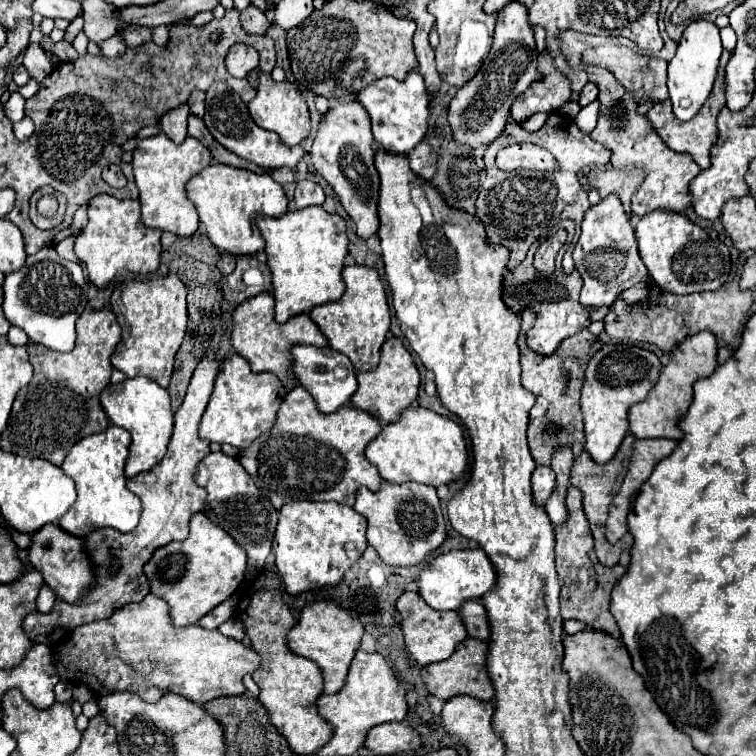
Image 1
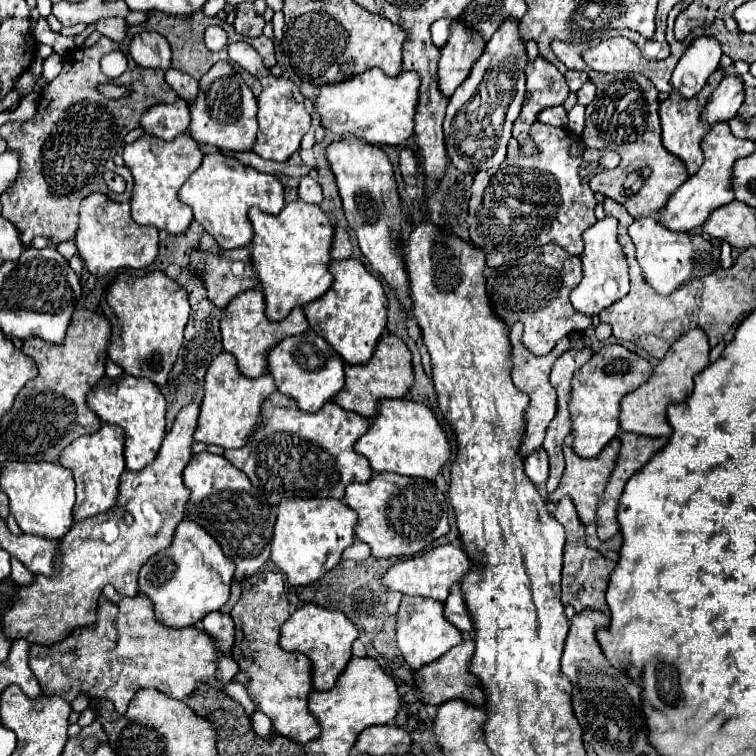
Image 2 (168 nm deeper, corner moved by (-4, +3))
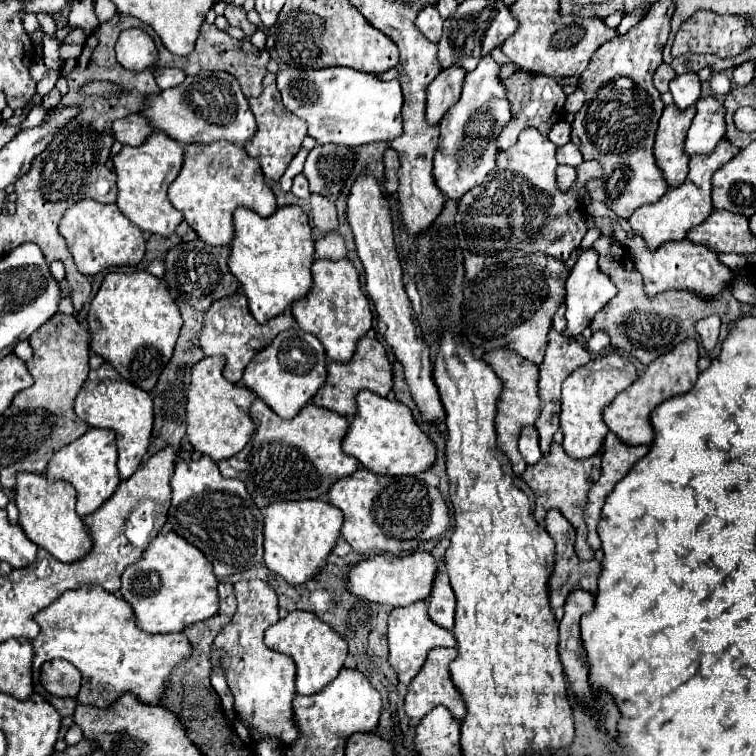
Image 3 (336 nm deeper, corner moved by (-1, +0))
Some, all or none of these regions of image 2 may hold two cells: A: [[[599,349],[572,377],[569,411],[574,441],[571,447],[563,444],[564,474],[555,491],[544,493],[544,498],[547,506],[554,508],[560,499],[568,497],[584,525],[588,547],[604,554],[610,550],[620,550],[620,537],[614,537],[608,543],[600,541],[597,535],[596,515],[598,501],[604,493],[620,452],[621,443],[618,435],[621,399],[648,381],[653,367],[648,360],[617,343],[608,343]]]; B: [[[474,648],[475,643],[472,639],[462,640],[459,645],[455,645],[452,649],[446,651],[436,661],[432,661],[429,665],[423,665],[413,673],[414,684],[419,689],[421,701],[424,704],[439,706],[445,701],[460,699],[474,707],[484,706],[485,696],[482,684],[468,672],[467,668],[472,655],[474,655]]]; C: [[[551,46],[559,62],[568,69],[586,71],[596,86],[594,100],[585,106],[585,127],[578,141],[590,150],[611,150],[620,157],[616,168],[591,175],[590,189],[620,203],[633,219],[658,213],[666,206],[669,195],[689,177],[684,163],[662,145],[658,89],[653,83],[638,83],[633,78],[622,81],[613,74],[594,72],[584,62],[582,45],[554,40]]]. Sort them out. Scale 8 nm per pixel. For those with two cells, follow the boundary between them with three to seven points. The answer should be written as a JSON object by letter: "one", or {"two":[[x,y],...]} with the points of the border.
{"A":{"two":[[617,435],[596,456],[590,458],[579,456],[571,447]]},"B":"one","C":"one"}

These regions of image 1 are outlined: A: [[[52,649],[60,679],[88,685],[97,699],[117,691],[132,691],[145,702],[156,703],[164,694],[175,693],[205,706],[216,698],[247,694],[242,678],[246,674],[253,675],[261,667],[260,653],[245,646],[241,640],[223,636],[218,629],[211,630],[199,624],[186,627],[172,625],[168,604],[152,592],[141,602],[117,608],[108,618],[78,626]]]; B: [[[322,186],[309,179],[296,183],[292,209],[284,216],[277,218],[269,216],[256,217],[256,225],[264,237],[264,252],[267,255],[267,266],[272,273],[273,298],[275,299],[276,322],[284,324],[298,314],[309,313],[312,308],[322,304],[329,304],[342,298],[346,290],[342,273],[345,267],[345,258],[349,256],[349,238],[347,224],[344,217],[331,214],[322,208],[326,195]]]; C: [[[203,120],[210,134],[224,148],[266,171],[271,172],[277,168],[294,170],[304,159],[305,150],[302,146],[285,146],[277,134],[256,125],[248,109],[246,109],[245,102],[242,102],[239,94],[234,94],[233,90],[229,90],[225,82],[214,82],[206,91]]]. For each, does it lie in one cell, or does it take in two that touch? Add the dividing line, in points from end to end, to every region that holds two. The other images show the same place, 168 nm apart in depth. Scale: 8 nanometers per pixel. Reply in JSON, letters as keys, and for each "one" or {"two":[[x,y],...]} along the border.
{"A":"one","B":{"two":[[320,205],[306,207],[292,208]]},"C":"one"}

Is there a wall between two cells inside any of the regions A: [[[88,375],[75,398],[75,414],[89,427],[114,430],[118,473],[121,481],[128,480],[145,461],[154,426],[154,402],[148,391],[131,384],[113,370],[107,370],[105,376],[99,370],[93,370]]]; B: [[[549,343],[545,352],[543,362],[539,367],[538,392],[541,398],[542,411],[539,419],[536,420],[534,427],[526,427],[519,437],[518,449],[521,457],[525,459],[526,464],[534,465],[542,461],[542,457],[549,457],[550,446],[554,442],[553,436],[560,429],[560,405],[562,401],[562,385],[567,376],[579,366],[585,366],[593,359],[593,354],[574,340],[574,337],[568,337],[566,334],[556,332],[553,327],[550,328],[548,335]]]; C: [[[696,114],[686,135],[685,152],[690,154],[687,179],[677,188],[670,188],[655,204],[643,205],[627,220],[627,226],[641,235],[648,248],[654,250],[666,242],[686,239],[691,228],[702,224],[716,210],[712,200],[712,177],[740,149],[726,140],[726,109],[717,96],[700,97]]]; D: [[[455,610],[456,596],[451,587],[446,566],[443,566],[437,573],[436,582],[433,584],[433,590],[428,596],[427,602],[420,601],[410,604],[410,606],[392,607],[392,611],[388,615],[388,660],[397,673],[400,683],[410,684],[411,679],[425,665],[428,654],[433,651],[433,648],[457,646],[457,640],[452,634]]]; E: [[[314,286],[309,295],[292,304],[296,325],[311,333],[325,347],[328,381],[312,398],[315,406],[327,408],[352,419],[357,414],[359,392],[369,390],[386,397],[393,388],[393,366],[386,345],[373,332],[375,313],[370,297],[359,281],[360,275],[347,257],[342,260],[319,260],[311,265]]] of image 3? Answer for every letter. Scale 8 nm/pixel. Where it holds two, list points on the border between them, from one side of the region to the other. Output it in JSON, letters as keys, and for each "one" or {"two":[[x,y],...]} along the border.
{"A":"one","B":{"two":[[535,427],[538,442],[542,456]]},"C":{"two":[[725,137],[709,153],[690,155]]},"D":{"two":[[427,602],[428,616],[438,625],[451,631]]},"E":{"two":[[370,334],[366,334],[356,344],[353,355],[345,363],[333,360],[328,361]]}}

